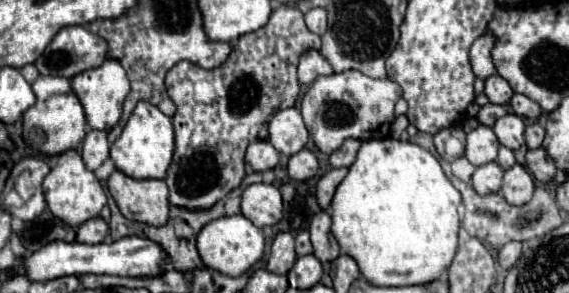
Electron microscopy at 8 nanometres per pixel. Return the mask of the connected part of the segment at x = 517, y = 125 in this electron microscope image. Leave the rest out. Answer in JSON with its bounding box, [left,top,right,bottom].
[493,113,525,151]

